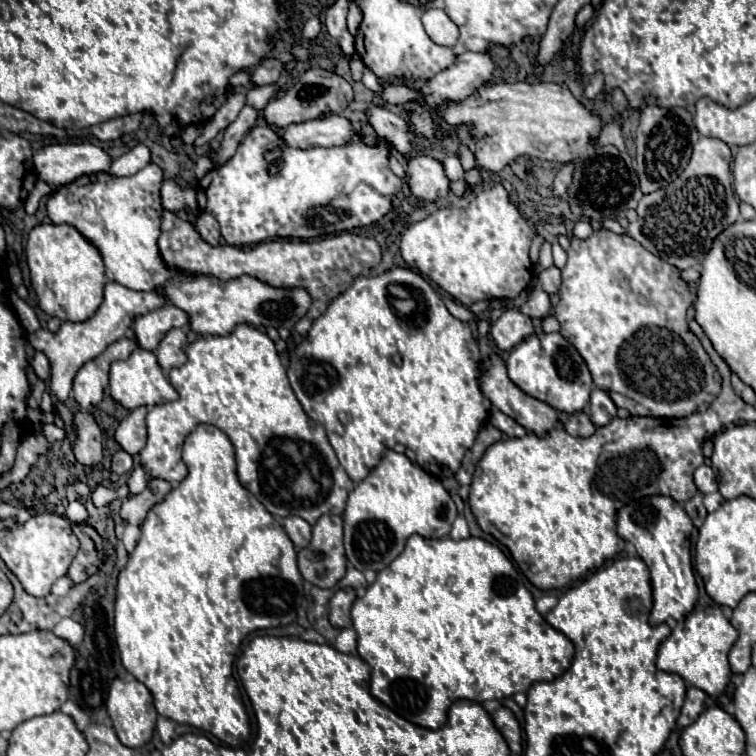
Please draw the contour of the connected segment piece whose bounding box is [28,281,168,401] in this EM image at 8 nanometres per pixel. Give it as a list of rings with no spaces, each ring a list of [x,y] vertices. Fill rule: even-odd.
[[[108,281],[104,287],[104,301],[98,307],[98,311],[92,315],[92,319],[74,323],[74,321],[64,321],[60,331],[54,335],[46,329],[40,329],[36,333],[32,333],[28,337],[30,345],[38,351],[42,351],[52,365],[52,375],[50,375],[50,393],[56,401],[64,401],[68,399],[68,393],[72,389],[72,379],[76,375],[76,371],[90,359],[94,359],[96,355],[100,355],[106,345],[118,341],[120,337],[126,337],[130,333],[130,325],[134,321],[134,317],[146,315],[162,305],[166,305],[166,297],[162,297],[160,293],[154,291],[134,291],[134,289],[126,289],[124,285],[118,285],[114,281]]]

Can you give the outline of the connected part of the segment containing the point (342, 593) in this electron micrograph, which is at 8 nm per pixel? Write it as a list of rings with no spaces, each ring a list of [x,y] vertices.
[[[346,587],[346,589],[338,589],[332,599],[330,599],[330,623],[332,627],[344,629],[344,627],[352,627],[352,619],[350,619],[350,607],[356,599],[356,591]]]

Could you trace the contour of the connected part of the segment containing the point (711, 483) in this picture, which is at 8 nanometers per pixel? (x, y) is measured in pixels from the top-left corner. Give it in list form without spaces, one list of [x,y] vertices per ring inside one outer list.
[[[700,465],[700,467],[694,471],[694,483],[696,483],[696,487],[698,487],[702,493],[714,493],[714,491],[718,491],[716,475],[714,475],[712,467],[708,467],[708,465]]]

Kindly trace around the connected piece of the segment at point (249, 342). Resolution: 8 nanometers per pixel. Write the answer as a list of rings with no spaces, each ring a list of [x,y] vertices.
[[[238,325],[226,337],[218,337],[218,335],[200,337],[188,347],[186,365],[171,370],[169,381],[177,390],[178,399],[152,407],[146,417],[148,443],[140,451],[140,463],[152,477],[166,479],[170,483],[180,483],[188,475],[188,469],[182,461],[184,439],[200,423],[210,423],[222,429],[230,437],[236,449],[240,483],[274,517],[298,515],[306,519],[310,525],[314,525],[314,521],[318,521],[318,517],[324,513],[330,513],[330,515],[344,513],[346,497],[350,489],[354,489],[354,483],[338,463],[336,453],[326,437],[326,429],[304,413],[300,401],[296,399],[288,383],[286,369],[280,363],[276,347],[266,333],[250,325]]]

